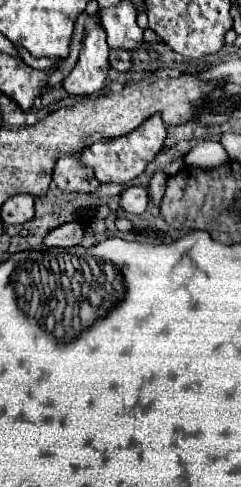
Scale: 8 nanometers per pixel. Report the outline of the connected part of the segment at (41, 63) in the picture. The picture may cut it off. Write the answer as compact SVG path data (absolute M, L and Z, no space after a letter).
M16 46L16 48L17 48L22 60L24 61L24 63L28 64L28 66L30 66L34 69L49 71L54 67L54 65L56 63L56 59L46 58L46 57L41 57L41 58L33 57L23 47Z

